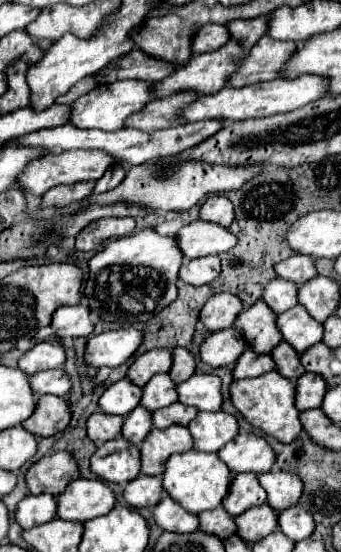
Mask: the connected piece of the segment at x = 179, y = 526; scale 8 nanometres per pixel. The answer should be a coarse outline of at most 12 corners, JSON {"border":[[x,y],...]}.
{"border":[[173,497],[153,509],[157,525],[173,533],[193,533],[199,517]]}

